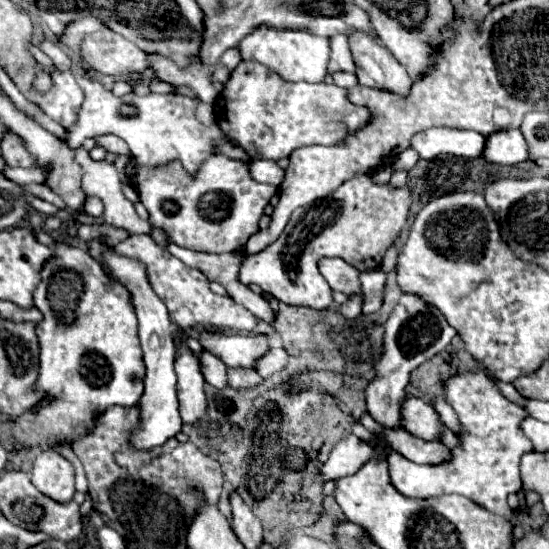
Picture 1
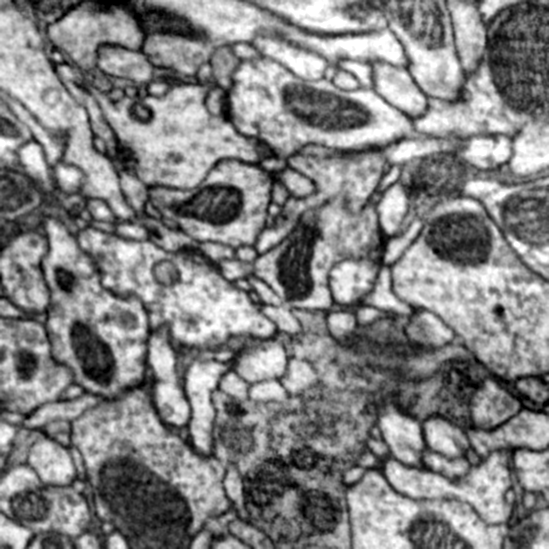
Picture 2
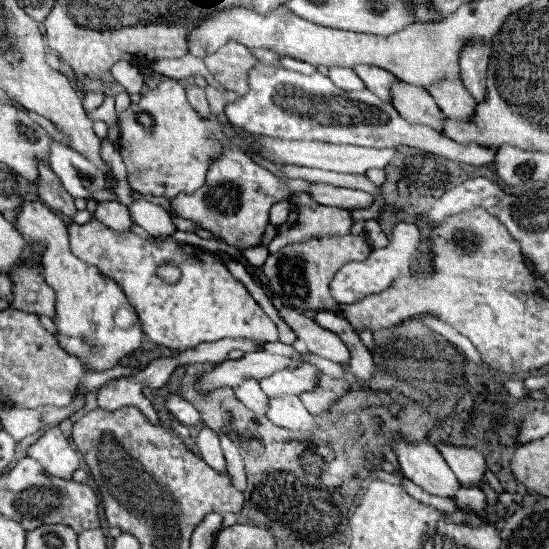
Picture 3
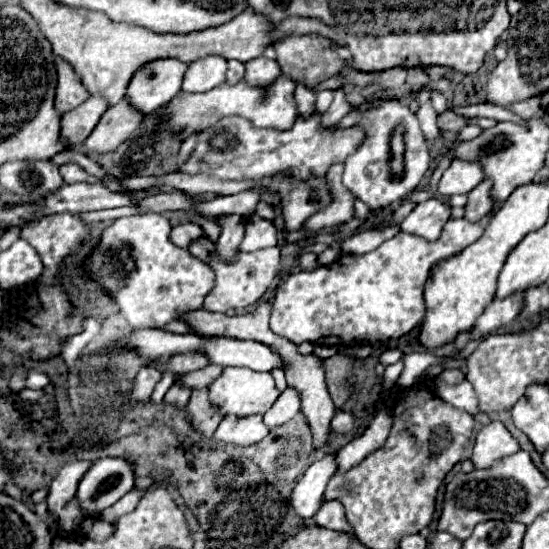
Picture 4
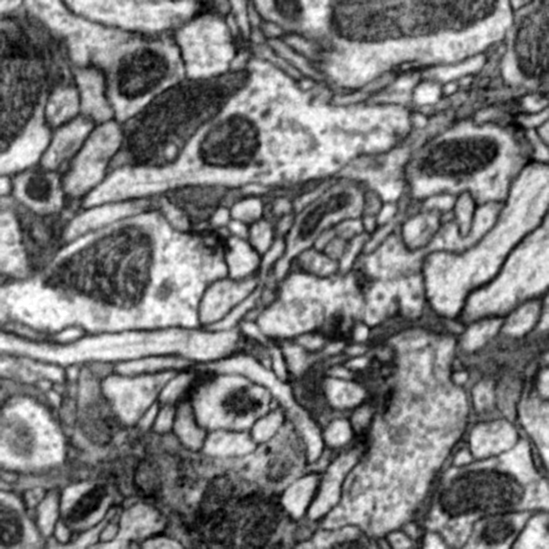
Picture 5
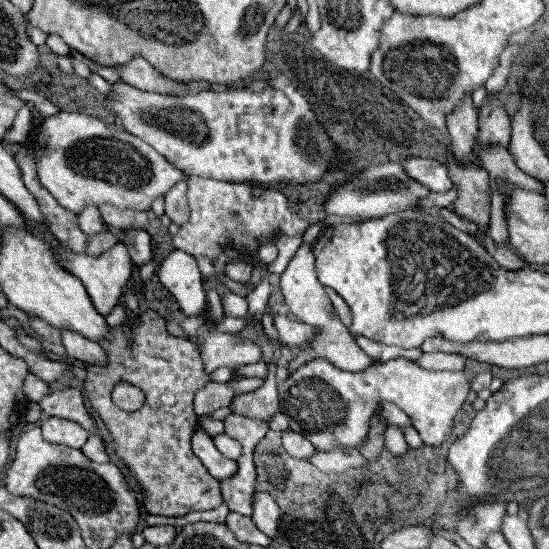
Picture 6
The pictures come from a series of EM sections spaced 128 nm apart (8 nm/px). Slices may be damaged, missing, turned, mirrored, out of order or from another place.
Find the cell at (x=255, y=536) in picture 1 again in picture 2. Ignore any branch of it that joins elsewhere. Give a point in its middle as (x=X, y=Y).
(x=234, y=484)

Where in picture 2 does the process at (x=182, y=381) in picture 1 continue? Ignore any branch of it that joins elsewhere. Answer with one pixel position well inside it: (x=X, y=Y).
(x=201, y=377)

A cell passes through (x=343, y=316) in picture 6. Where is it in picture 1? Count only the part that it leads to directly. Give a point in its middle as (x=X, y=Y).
(x=361, y=220)

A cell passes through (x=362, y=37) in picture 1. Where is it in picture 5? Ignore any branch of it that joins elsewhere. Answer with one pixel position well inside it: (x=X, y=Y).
(x=88, y=167)

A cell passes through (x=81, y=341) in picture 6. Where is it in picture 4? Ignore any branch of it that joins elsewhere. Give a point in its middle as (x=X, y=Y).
(x=496, y=315)

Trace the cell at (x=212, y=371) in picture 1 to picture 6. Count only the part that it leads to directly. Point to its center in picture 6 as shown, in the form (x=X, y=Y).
(x=297, y=445)

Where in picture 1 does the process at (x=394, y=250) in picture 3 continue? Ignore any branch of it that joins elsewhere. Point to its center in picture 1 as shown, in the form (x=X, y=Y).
(x=342, y=277)

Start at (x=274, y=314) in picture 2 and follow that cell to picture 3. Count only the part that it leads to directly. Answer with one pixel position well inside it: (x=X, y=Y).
(x=323, y=343)

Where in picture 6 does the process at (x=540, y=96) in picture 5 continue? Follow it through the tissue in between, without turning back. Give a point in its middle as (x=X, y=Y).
(x=22, y=129)

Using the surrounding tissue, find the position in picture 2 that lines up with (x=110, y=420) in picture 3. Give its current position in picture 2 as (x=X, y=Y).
(x=110, y=420)

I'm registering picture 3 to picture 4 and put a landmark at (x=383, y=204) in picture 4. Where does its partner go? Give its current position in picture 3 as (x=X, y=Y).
(x=165, y=204)

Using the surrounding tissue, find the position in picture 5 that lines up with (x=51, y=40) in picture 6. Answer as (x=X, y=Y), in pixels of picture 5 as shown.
(x=497, y=40)

